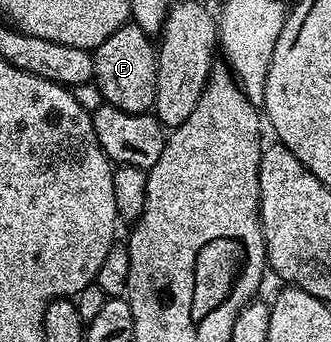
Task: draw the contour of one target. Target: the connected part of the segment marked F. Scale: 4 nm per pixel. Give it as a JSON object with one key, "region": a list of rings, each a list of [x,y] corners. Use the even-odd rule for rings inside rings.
{"region":[[[127,21],[108,41],[104,41],[95,47],[94,56],[94,78],[93,82],[102,94],[103,100],[110,103],[116,109],[122,109],[124,113],[136,113],[137,115],[147,114],[154,106],[156,97],[156,73],[158,72],[158,52],[151,36],[146,35],[142,29],[132,21]]]}

